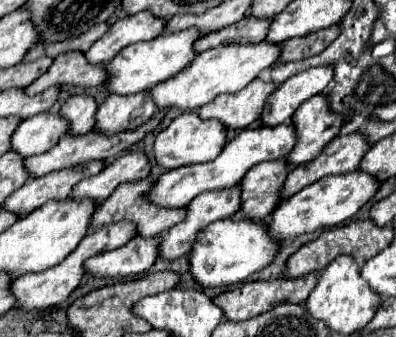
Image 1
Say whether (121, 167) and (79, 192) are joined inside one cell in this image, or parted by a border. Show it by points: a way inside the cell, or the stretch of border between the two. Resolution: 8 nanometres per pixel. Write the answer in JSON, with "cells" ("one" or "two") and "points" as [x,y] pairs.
{"cells":"one","points":[[100,181]]}

